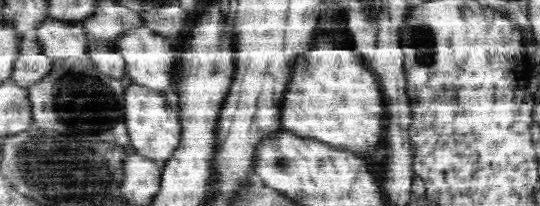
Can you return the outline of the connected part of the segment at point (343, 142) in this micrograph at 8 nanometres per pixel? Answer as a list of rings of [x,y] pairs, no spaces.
[[[316,43],[312,51],[304,53],[300,57],[304,73],[296,73],[292,76],[292,87],[285,95],[283,105],[284,127],[285,131],[292,131],[294,135],[300,137],[312,137],[342,149],[348,149],[349,152],[360,151],[361,156],[365,156],[366,151],[374,151],[382,135],[386,133],[386,107],[384,107],[384,95],[380,91],[378,77],[364,67],[362,59],[348,47],[336,47],[330,43]]]

